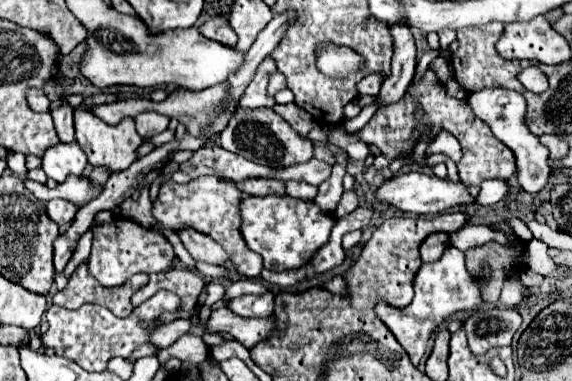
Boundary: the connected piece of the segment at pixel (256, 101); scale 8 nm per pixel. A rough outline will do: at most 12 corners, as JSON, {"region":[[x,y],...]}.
{"region":[[271,59],[261,63],[257,75],[239,99],[241,107],[272,108],[267,95],[269,73],[277,67]]}

